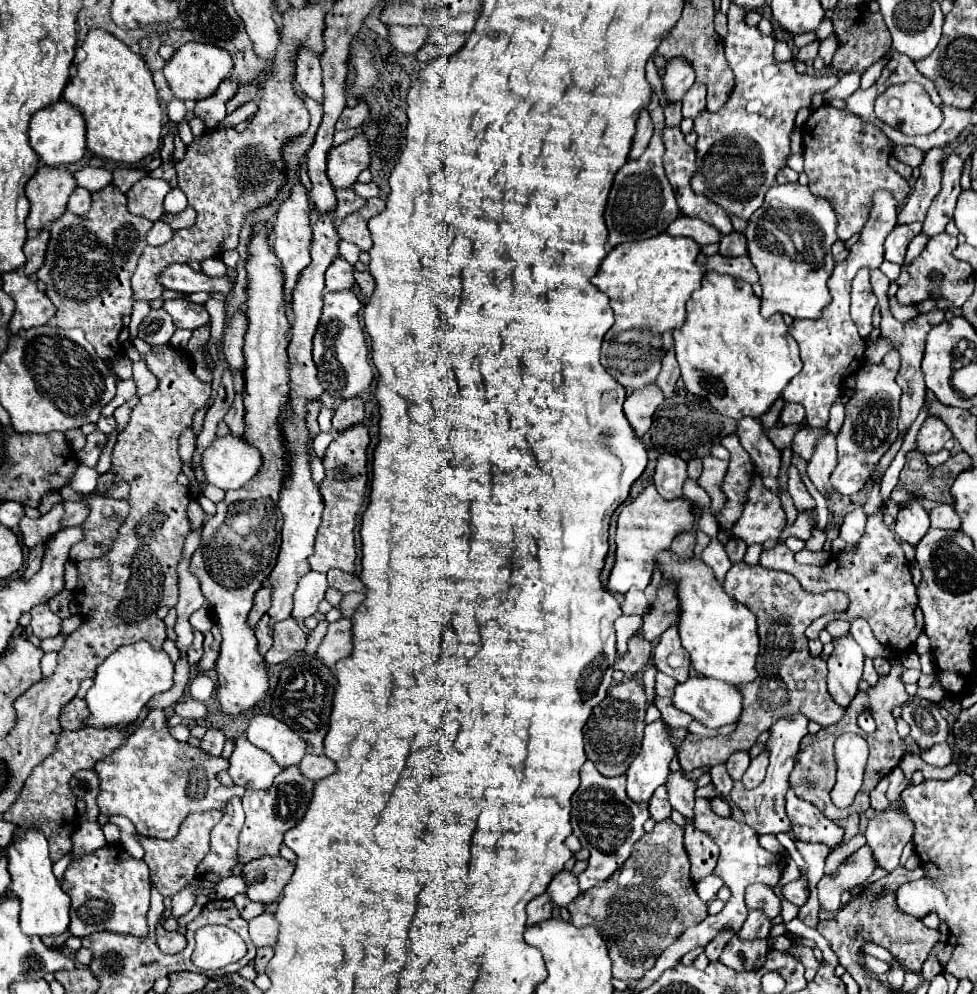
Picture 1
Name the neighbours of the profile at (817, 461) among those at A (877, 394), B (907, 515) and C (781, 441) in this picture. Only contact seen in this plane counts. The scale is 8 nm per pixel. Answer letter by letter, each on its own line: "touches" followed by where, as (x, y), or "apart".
A: touches (836, 464)
B: apart
C: apart

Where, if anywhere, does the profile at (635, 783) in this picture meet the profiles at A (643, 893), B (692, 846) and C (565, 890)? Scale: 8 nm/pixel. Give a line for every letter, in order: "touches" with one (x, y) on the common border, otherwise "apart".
A: apart
B: apart
C: apart

